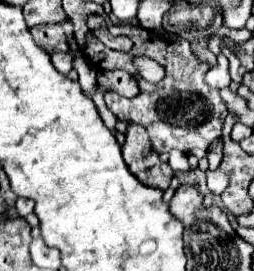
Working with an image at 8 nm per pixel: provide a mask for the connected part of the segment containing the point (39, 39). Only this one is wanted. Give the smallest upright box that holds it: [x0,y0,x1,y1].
[31,24,69,54]

